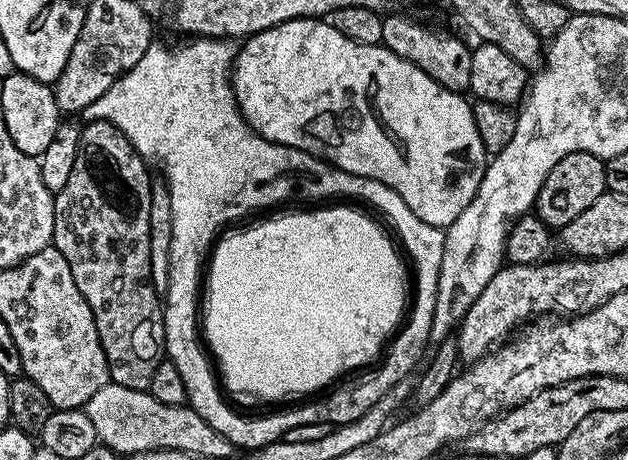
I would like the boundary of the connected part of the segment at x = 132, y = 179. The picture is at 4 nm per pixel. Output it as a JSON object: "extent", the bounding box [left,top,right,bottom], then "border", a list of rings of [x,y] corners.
{"extent":[52,117,166,391],"border":[[[101,117],[93,120],[95,123],[85,124],[82,127],[82,136],[80,145],[76,153],[76,165],[72,165],[72,177],[68,177],[68,185],[60,189],[54,195],[54,238],[52,245],[68,261],[68,269],[72,269],[72,277],[76,281],[76,289],[88,301],[92,309],[92,317],[96,321],[96,329],[100,337],[100,345],[106,354],[108,360],[108,369],[110,370],[110,382],[116,385],[124,385],[128,389],[137,391],[149,391],[152,385],[152,376],[156,373],[158,364],[163,362],[166,355],[166,334],[164,333],[164,321],[162,320],[163,300],[160,293],[154,288],[154,283],[150,279],[150,226],[148,217],[152,213],[152,178],[150,171],[146,168],[147,160],[139,155],[138,150],[128,141],[128,137],[114,123],[105,123]]]}

